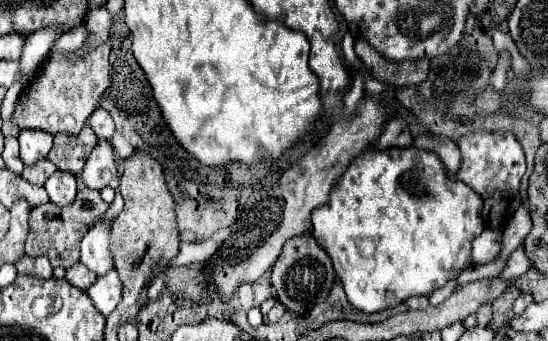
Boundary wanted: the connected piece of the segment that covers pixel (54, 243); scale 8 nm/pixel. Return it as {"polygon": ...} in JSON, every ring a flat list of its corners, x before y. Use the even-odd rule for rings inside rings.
{"polygon":[[79,189,77,197,71,205,59,207,55,203,41,205,31,211,29,215,29,235,25,241,25,255,29,257,47,257,51,261,51,267,71,267,79,261,79,243,89,225,95,217,107,211,107,203,101,199,99,191,93,189]]}

